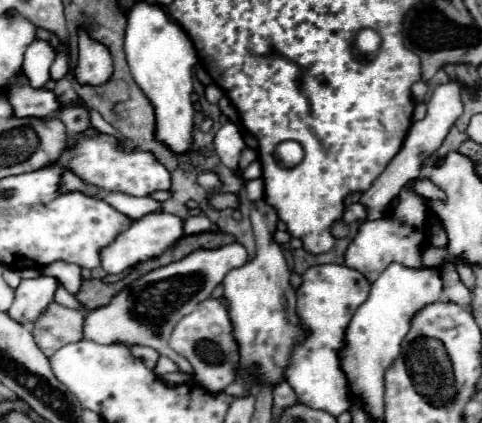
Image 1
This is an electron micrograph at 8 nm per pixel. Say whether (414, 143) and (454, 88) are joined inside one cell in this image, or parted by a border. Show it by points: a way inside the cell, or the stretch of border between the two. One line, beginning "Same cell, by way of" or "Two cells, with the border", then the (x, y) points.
Same cell, by way of (441, 119)

